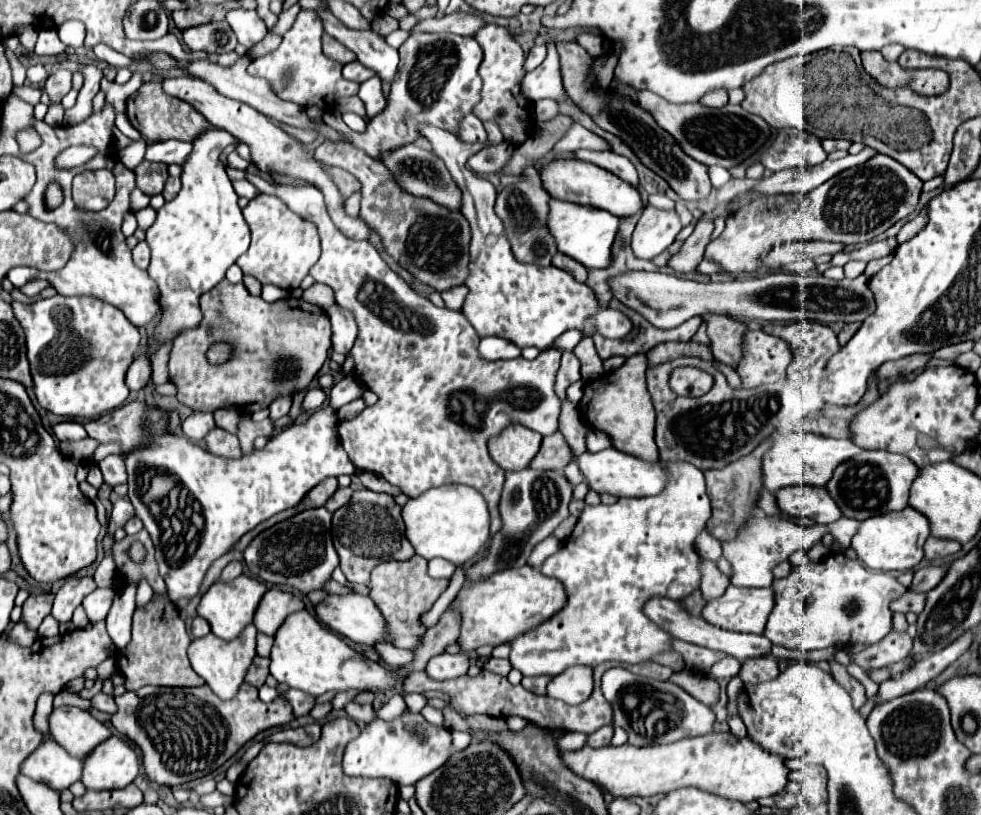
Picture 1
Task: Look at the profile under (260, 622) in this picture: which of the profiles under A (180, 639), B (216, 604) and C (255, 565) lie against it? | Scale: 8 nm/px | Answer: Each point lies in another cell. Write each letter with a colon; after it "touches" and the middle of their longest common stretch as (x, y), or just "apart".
A: apart
B: touches (258, 605)
C: touches (286, 589)

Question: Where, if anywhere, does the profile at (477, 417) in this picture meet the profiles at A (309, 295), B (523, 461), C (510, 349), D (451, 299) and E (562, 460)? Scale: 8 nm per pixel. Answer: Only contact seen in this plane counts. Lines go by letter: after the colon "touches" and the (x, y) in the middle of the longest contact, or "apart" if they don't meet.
A: touches (329, 287)
B: touches (500, 433)
C: touches (492, 360)
D: touches (452, 309)
E: touches (551, 434)

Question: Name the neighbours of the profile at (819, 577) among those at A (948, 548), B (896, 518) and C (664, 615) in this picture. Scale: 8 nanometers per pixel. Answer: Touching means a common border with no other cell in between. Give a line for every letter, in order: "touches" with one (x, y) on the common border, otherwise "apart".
A: apart
B: touches (872, 569)
C: touches (768, 639)

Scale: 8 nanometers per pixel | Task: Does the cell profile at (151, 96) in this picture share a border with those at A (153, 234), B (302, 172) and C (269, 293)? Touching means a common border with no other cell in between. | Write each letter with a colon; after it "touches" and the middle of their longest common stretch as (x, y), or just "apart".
A: touches (200, 133)
B: touches (187, 103)
C: apart

